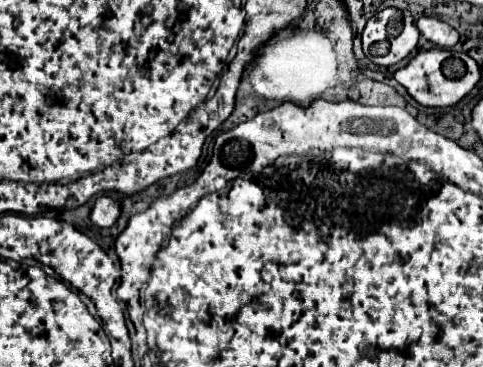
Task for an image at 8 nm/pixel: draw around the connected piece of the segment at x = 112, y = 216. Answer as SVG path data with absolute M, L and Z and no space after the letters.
M99 196L91 208L89 220L99 228L111 228L121 214L121 202L109 196Z

